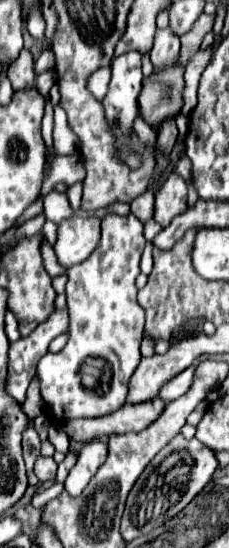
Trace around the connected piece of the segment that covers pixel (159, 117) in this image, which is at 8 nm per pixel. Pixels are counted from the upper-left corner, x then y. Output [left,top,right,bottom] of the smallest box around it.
[138,59,184,127]

